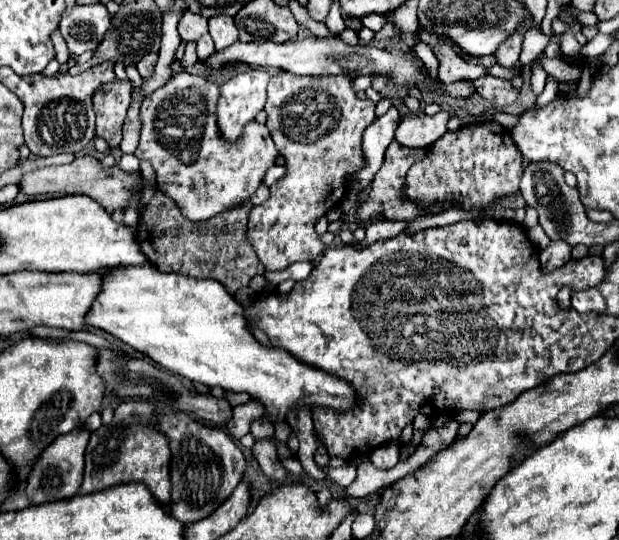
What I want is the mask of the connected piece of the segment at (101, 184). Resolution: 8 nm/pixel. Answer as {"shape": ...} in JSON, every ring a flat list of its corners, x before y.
{"shape":[[77,156,71,164,65,166,45,166,45,168,35,168,31,172,25,172,19,190,25,192,27,196,37,196,37,194,87,194,95,198,105,210,113,212,117,208,125,208,131,192,139,188,141,190,141,176,139,174,127,174,119,166,103,168,99,160,91,156]]}

